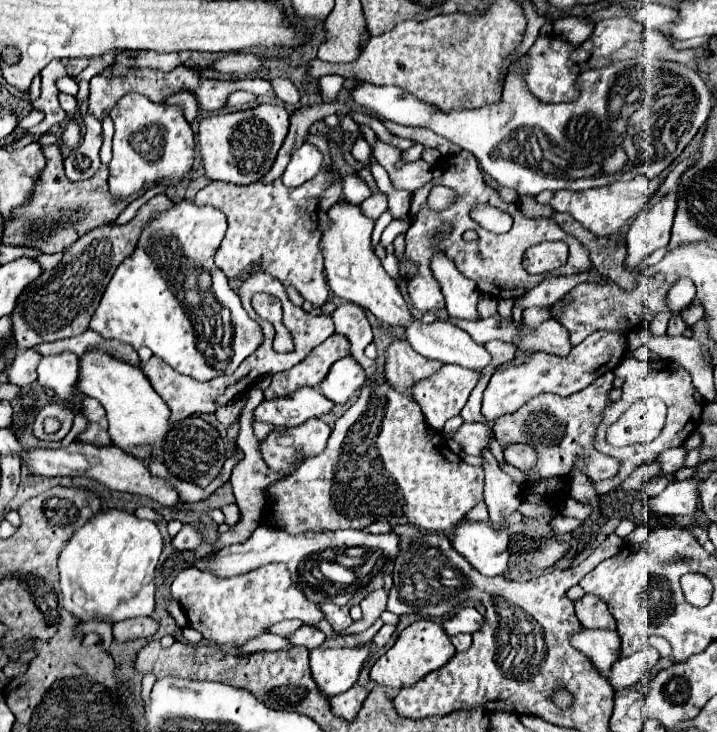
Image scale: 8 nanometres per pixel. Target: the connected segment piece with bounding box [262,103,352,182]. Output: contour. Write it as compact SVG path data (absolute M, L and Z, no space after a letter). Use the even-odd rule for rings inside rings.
M345 103L336 104L321 104L316 108L302 108L298 112L294 112L290 116L290 132L276 156L276 162L274 166L270 168L270 172L262 178L262 182L272 182L276 178L282 176L282 172L286 170L286 164L290 160L290 156L306 142L306 134L310 130L310 127L318 120L324 119L328 115L342 114L342 116L348 116L352 112L352 108Z

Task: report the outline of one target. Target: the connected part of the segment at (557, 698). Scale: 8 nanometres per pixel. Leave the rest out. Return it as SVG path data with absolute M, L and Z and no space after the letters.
M564 688L550 692L550 698L554 698L554 704L558 708L570 708L570 702L574 702L574 696L570 696L570 692L566 692Z

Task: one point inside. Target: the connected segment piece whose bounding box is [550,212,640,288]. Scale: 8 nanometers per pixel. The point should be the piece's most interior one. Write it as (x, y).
(607, 255)

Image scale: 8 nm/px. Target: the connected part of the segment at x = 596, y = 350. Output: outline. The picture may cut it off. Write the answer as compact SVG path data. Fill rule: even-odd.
M594 332L582 344L574 346L568 356L552 356L546 352L534 352L524 364L512 364L506 370L496 370L484 390L482 414L498 418L502 414L512 414L524 406L530 398L552 392L558 396L570 396L590 386L598 376L614 370L626 354L626 332Z

